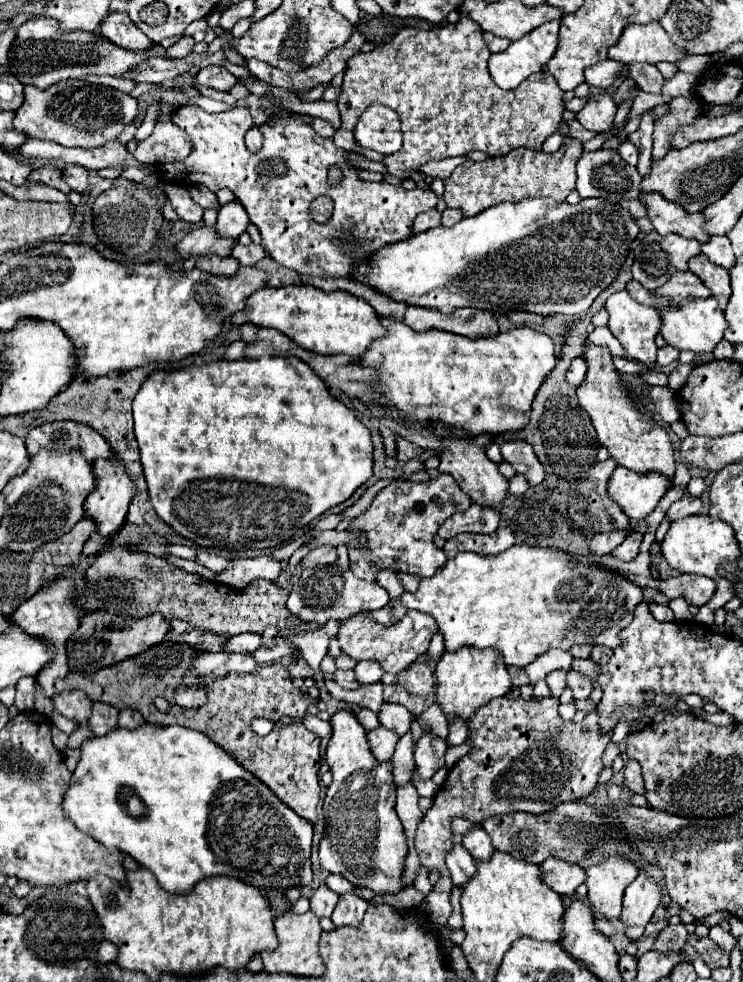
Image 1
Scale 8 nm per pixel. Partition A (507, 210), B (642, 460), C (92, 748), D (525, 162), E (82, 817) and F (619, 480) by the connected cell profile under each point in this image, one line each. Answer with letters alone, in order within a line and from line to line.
A
B
C E
D
F

